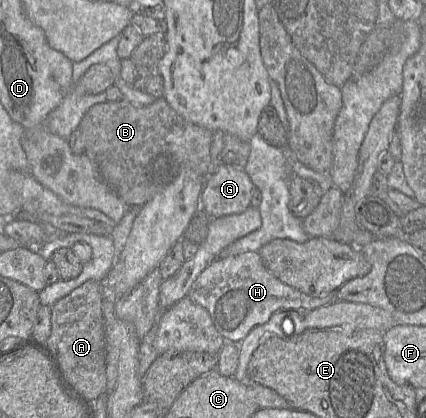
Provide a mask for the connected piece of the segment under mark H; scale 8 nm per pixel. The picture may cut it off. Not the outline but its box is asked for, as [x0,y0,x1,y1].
[187,252,338,343]

